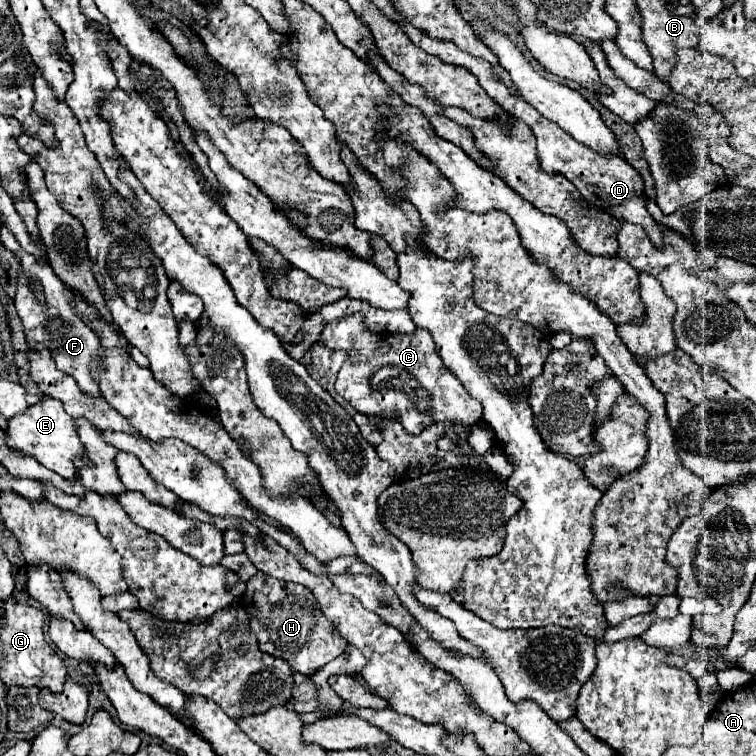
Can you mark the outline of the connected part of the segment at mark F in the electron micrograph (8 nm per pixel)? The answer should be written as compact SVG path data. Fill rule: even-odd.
M1 224L1 242L3 242L3 246L5 246L7 250L11 250L13 254L17 254L23 272L29 274L29 276L33 276L33 278L37 278L37 280L41 282L43 292L45 292L45 298L47 298L47 308L41 308L41 304L35 300L35 294L33 294L33 290L31 290L31 286L29 286L27 276L21 276L21 278L19 278L19 288L17 288L17 296L15 296L15 308L17 308L17 314L19 314L19 318L21 318L21 322L23 322L25 336L27 336L27 344L29 344L29 346L43 344L43 346L51 352L57 368L59 368L61 372L73 376L73 378L77 380L79 388L81 388L85 394L89 394L89 396L101 396L99 384L97 384L97 380L95 380L95 378L99 378L99 374L103 372L103 370L99 368L99 354L97 354L97 352L99 352L99 338L97 338L95 332L79 318L79 314L75 314L75 310L73 310L73 306L71 306L71 302L69 302L69 300L73 298L71 290L57 278L57 274L53 274L51 266L47 266L45 260L37 260L35 256L27 254L27 252L19 246L19 242L15 240L15 236L9 234L7 226L3 226L3 224Z

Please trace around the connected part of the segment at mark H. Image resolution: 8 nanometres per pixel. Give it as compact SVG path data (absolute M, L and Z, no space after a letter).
M257 572L247 582L247 590L241 598L241 606L249 614L251 632L259 642L259 650L271 656L283 658L293 672L315 674L321 666L329 664L333 658L341 656L347 642L339 636L337 628L313 600L313 594L299 584L271 578L263 572Z

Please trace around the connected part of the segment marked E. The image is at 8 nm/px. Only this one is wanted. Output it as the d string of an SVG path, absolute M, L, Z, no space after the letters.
M41 398L35 406L29 406L25 414L13 416L9 420L9 428L5 432L5 442L11 446L11 450L19 454L31 454L37 462L41 462L45 468L57 472L59 476L71 480L77 476L77 468L73 464L73 458L81 454L85 448L77 436L77 428L73 426L73 418L65 414L61 402L53 398Z

